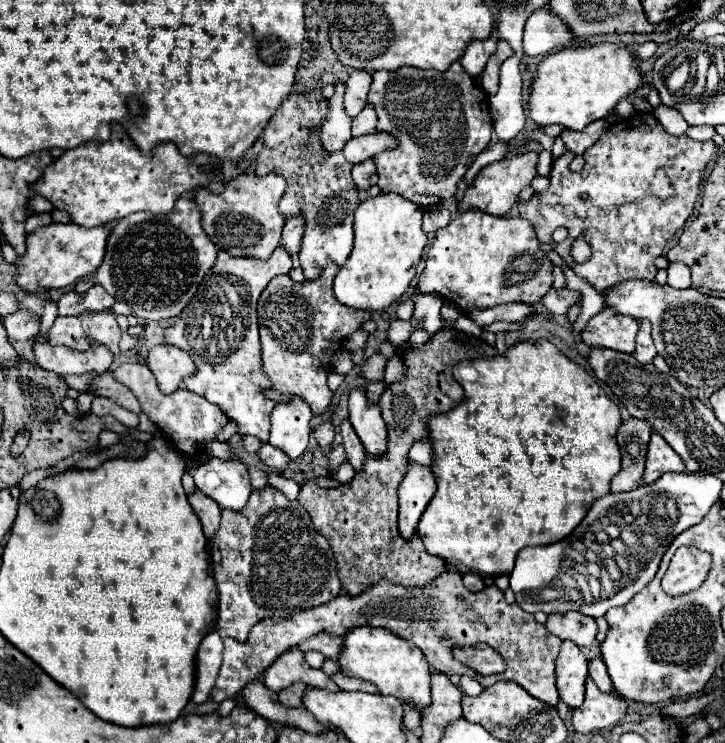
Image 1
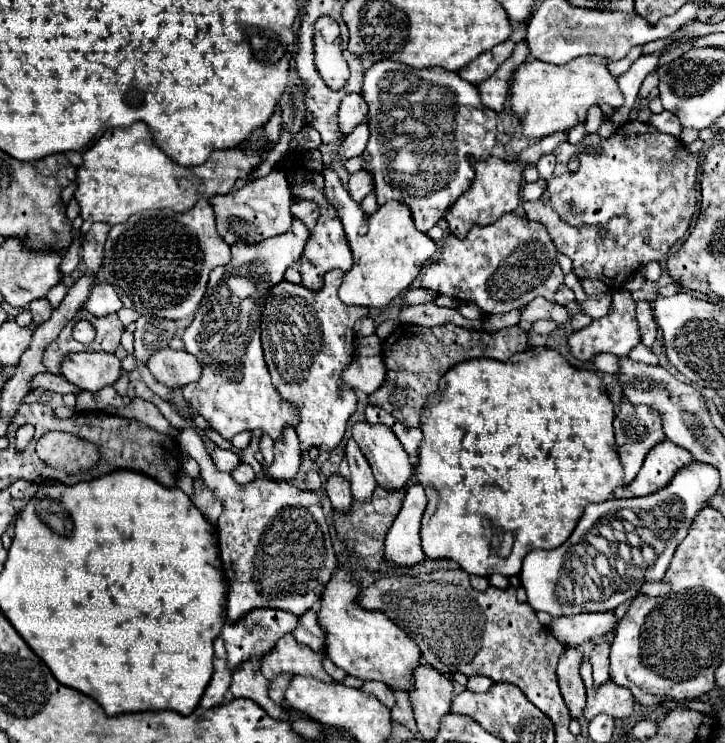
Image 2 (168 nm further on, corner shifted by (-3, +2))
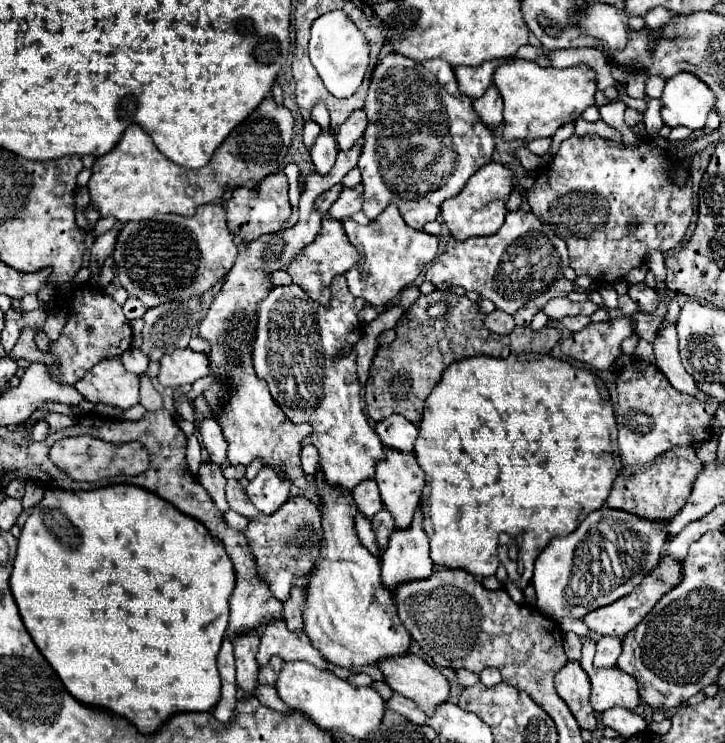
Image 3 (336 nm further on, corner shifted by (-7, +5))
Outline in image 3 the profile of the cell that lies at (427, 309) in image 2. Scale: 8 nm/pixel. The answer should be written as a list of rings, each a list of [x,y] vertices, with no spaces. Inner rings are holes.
[[[409,285],[407,289],[403,289],[403,293],[401,293],[401,299],[399,299],[399,305],[403,307],[403,309],[409,309],[415,301],[417,301],[417,297],[419,297],[421,293],[419,293],[419,287],[415,287],[415,285]]]

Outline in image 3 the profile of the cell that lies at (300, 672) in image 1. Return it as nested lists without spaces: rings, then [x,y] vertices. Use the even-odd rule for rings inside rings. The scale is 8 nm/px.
[[[271,621],[271,625],[263,625],[263,629],[259,633],[261,633],[261,645],[257,651],[257,663],[259,665],[267,665],[273,655],[279,655],[283,661],[307,661],[319,669],[329,669],[327,661],[321,657],[319,651],[315,651],[309,637],[305,633],[291,633],[287,629],[285,621]]]

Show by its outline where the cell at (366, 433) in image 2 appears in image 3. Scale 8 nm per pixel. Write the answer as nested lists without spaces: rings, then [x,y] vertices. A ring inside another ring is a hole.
[[[385,449],[385,461],[379,461],[375,481],[377,481],[379,493],[381,493],[383,505],[393,515],[395,527],[397,529],[407,529],[407,525],[411,525],[411,517],[419,509],[421,491],[425,487],[423,469],[419,469],[419,465],[417,465],[417,461],[415,461],[415,457],[411,453],[397,453],[397,451]]]

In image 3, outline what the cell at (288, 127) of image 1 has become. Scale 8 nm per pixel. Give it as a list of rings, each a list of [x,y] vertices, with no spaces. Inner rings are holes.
[[[325,217],[315,241],[311,245],[307,245],[307,249],[303,249],[303,253],[299,253],[299,257],[295,257],[295,261],[287,267],[287,273],[291,275],[293,283],[299,285],[301,289],[305,289],[305,293],[313,301],[327,307],[331,301],[329,285],[331,285],[333,277],[347,273],[357,261],[359,261],[359,251],[347,241],[347,235],[345,235],[341,221]]]

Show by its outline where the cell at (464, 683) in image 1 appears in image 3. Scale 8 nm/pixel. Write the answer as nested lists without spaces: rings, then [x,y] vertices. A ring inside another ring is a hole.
[[[491,667],[483,669],[479,677],[481,677],[481,683],[483,683],[485,687],[491,687],[491,685],[497,685],[497,683],[501,683],[501,673],[499,673],[497,669],[491,669]]]

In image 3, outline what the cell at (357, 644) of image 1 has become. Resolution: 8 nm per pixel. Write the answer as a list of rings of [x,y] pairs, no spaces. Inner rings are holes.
[[[323,471],[315,473],[317,483],[317,495],[323,505],[323,541],[321,541],[321,555],[315,563],[315,569],[311,571],[311,581],[307,583],[305,595],[307,601],[303,605],[303,631],[311,639],[311,645],[315,645],[317,651],[321,651],[323,659],[331,665],[339,667],[361,667],[361,665],[375,665],[383,657],[403,655],[409,649],[411,635],[407,633],[405,625],[399,621],[395,601],[387,589],[381,587],[381,563],[377,557],[373,557],[359,541],[355,533],[355,513],[357,505],[353,501],[351,493],[343,493],[339,487],[331,487],[325,481]]]

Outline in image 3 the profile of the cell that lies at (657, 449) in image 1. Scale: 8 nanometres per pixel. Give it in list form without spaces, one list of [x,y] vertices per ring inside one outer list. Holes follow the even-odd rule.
[[[675,447],[655,461],[647,463],[641,469],[641,475],[627,475],[627,467],[619,471],[611,493],[607,497],[607,507],[621,509],[627,513],[635,513],[643,519],[657,519],[657,521],[669,521],[691,495],[693,481],[697,473],[703,469],[703,463],[695,455],[693,447]]]

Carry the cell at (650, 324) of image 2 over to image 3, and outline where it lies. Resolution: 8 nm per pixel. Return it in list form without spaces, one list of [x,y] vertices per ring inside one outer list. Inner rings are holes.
[[[635,283],[635,285],[629,285],[629,291],[627,295],[639,303],[639,307],[645,311],[645,313],[653,313],[659,305],[659,297],[655,293],[655,289],[649,289],[645,283]]]

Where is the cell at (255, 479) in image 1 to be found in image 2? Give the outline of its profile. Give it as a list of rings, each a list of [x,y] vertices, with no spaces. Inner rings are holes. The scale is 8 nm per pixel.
[[[241,464],[239,468],[237,468],[237,472],[235,474],[231,474],[239,484],[249,484],[251,480],[255,480],[255,472],[253,472],[253,468],[249,466],[249,464]]]

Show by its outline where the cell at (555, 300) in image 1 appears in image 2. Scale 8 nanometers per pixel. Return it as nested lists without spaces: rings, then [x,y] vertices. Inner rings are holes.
[[[589,296],[583,302],[579,302],[579,312],[591,318],[601,318],[607,314],[609,306],[611,306],[611,296]]]

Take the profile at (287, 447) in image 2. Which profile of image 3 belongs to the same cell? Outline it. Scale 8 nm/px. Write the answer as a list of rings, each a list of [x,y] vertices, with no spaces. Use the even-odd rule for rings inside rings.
[[[263,467],[259,475],[247,485],[247,495],[251,503],[261,511],[261,513],[275,513],[279,505],[283,505],[289,499],[289,489],[291,485],[279,477],[277,471],[271,467]]]

